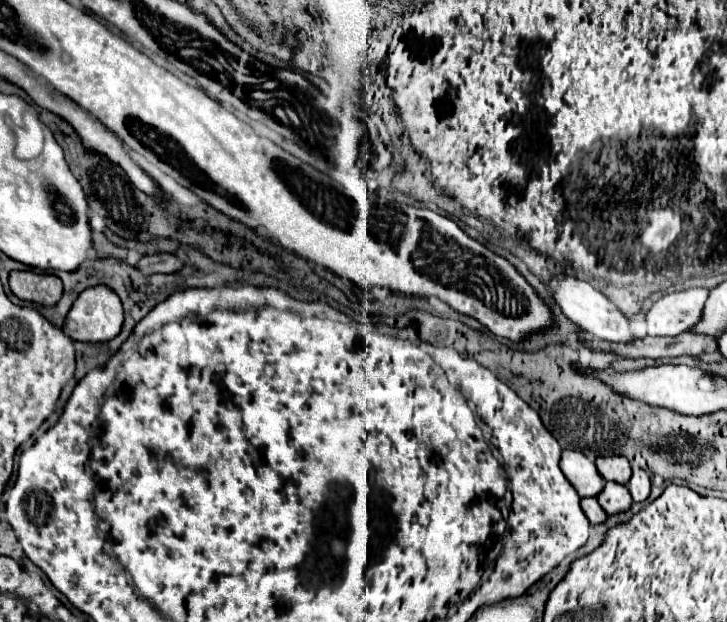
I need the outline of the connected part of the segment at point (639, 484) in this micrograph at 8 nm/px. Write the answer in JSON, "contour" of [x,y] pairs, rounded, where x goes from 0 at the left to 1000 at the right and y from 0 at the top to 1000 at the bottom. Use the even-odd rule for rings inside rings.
{"contour":[[[872,752],[869,756],[869,768],[864,775],[864,788],[867,788],[867,794],[869,794],[869,801],[875,807],[891,801],[891,794],[894,794],[894,768],[883,752]]]}

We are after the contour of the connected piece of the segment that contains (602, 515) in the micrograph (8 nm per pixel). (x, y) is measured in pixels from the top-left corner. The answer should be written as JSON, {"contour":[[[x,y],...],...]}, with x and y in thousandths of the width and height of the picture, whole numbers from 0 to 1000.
{"contour":[[[801,801],[798,804],[798,814],[801,814],[803,826],[809,830],[812,842],[825,842],[825,839],[834,836],[834,823],[828,820],[828,814],[823,810],[820,801]]]}

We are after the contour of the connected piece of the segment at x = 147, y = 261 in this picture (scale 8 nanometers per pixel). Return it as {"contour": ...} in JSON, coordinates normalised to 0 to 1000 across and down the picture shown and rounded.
{"contour":[[[212,408],[212,412],[198,412],[187,424],[198,444],[215,441],[215,437],[242,437],[253,428],[253,421],[242,408]]]}

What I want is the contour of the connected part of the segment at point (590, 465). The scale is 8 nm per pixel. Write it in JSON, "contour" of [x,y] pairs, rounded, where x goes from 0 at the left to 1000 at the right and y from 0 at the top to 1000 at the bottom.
{"contour":[[[776,723],[770,736],[770,752],[798,797],[823,797],[834,775],[823,762],[817,743],[812,743],[795,723]]]}

